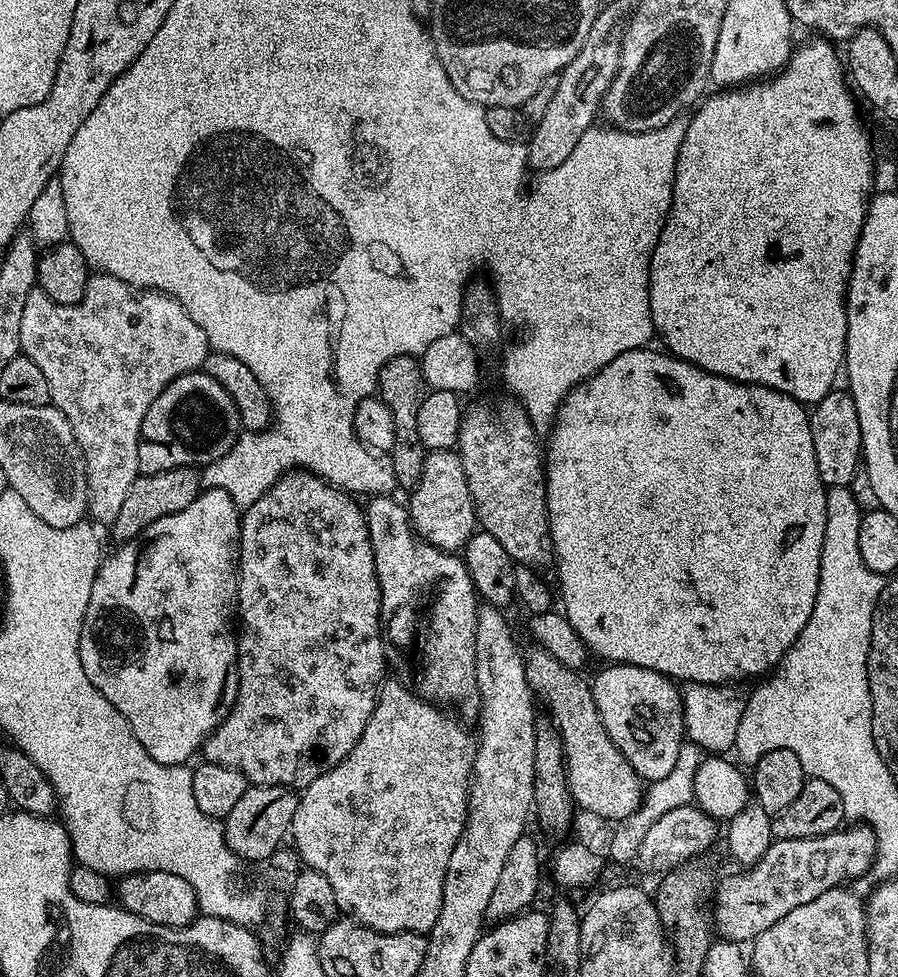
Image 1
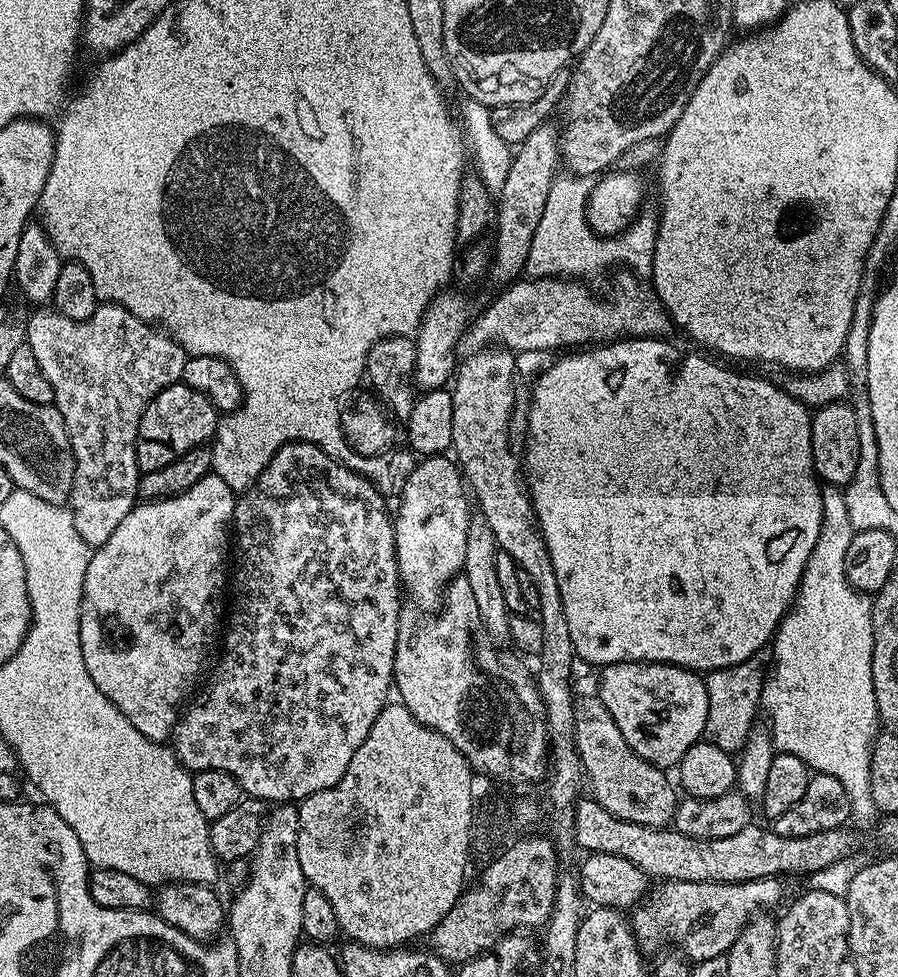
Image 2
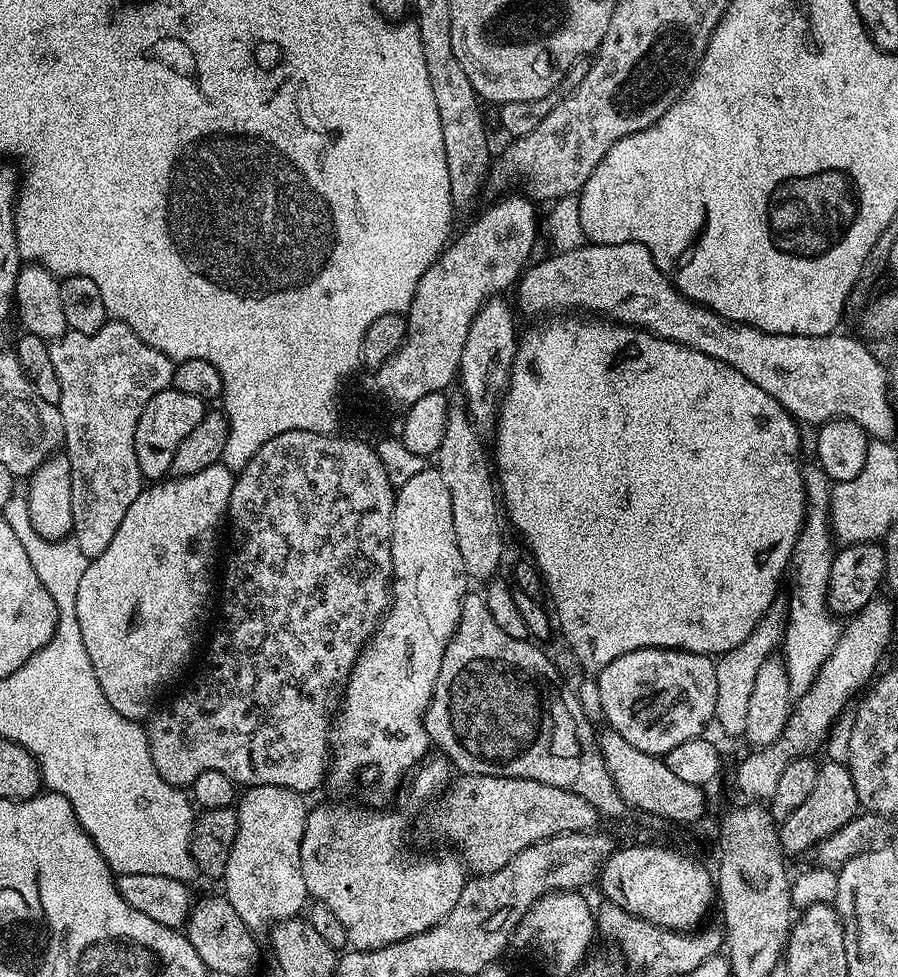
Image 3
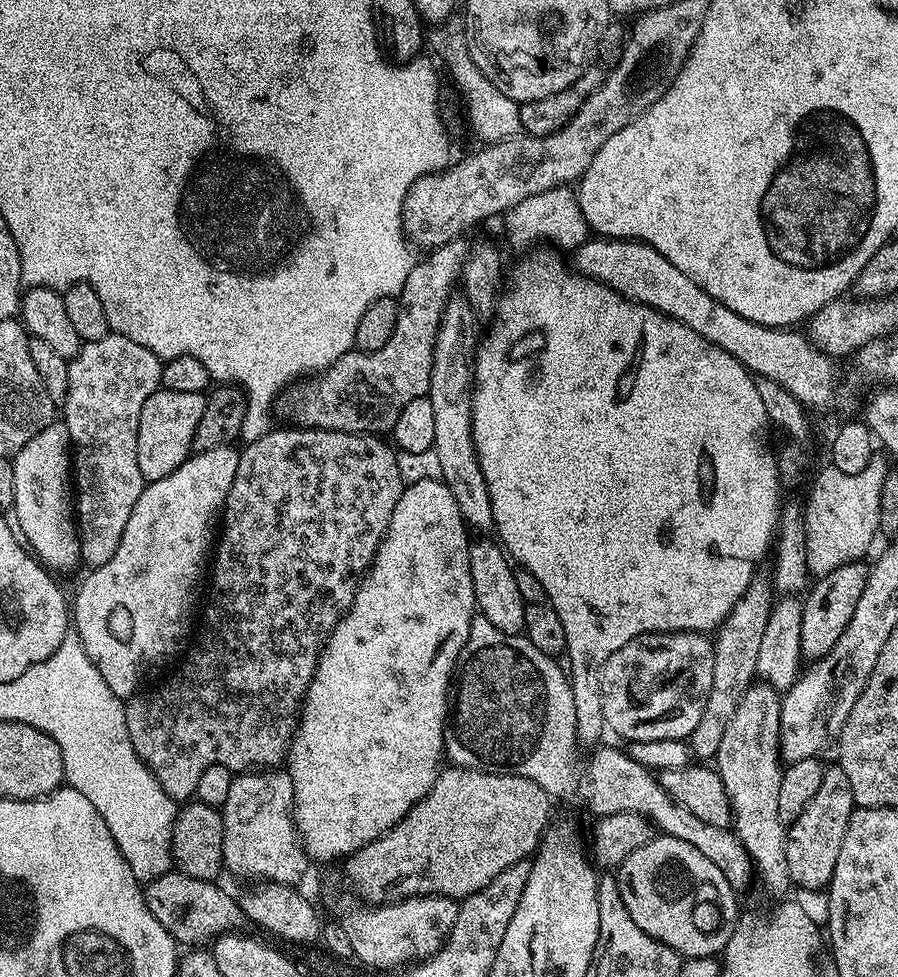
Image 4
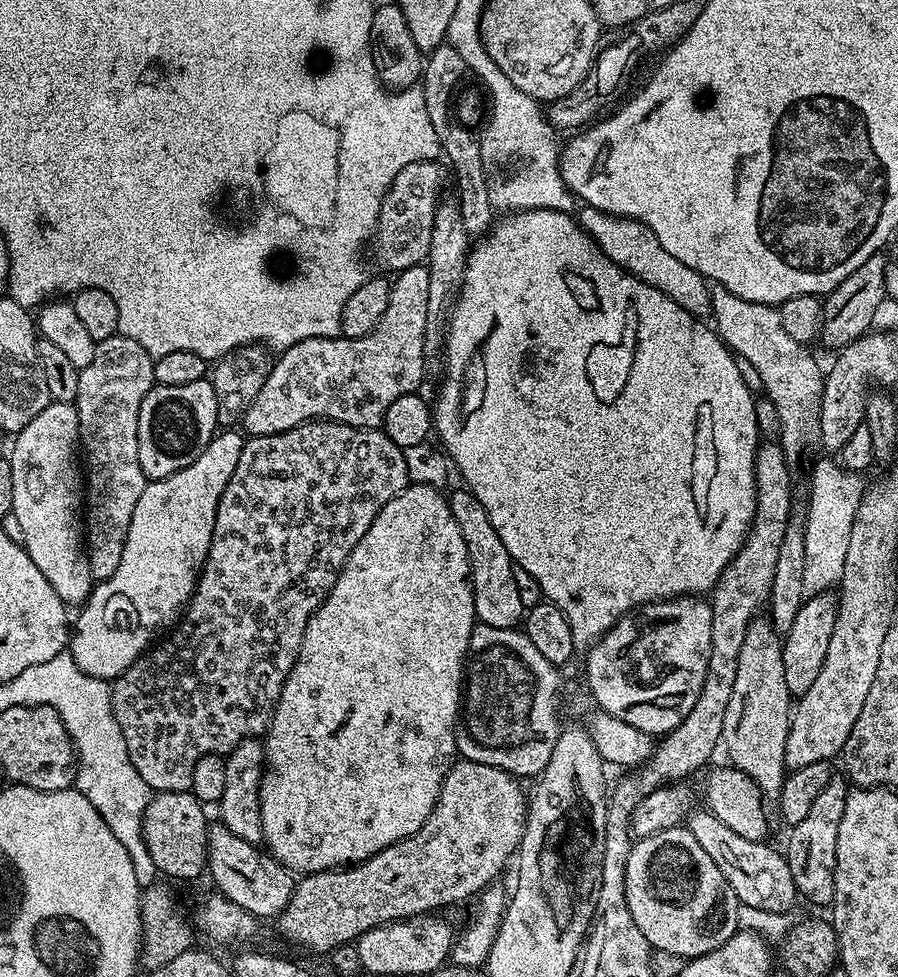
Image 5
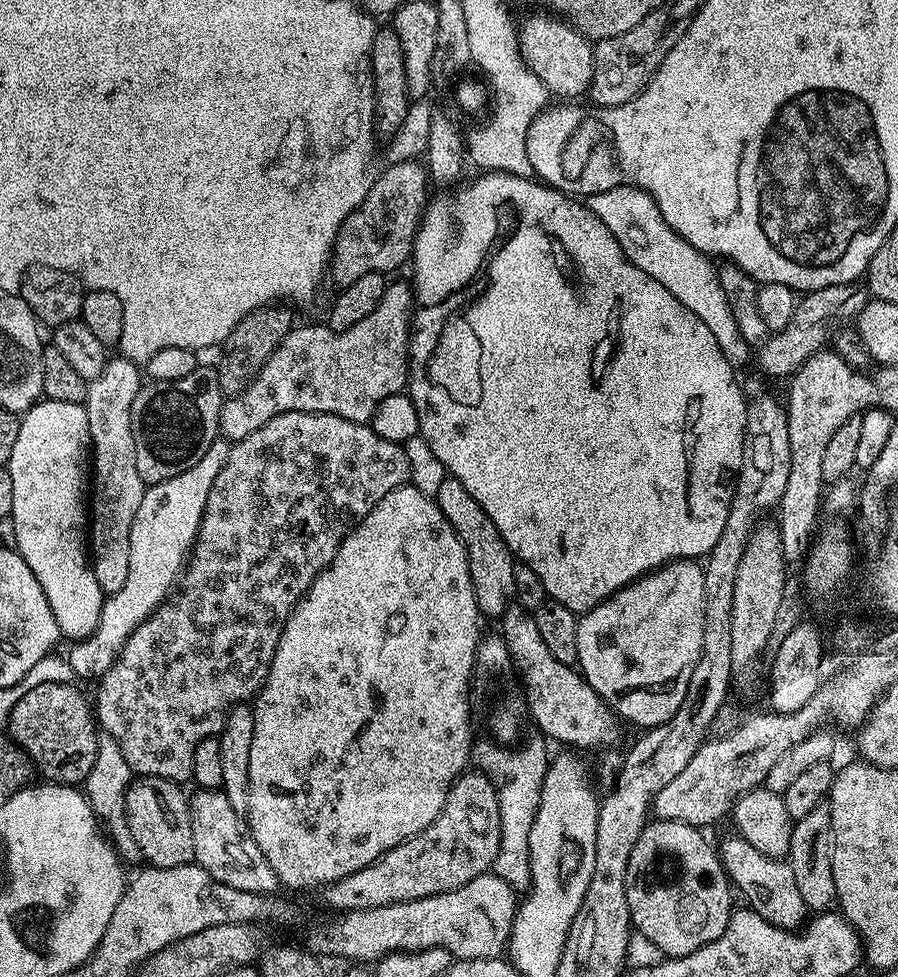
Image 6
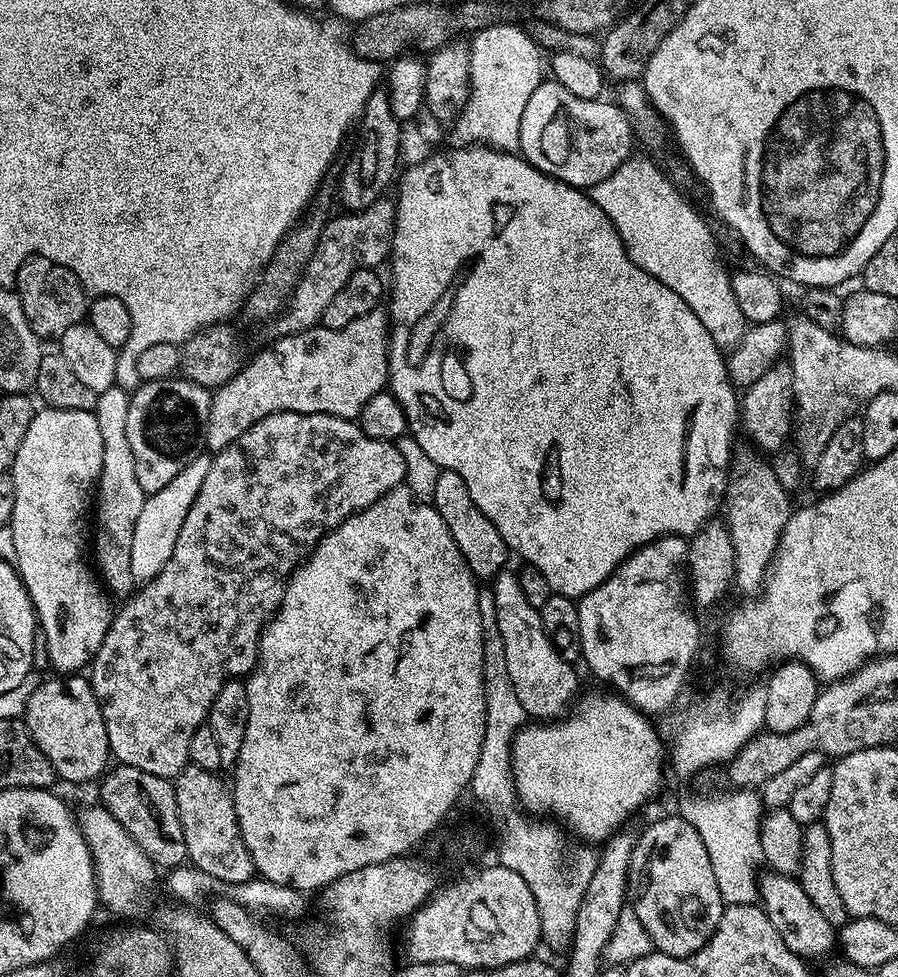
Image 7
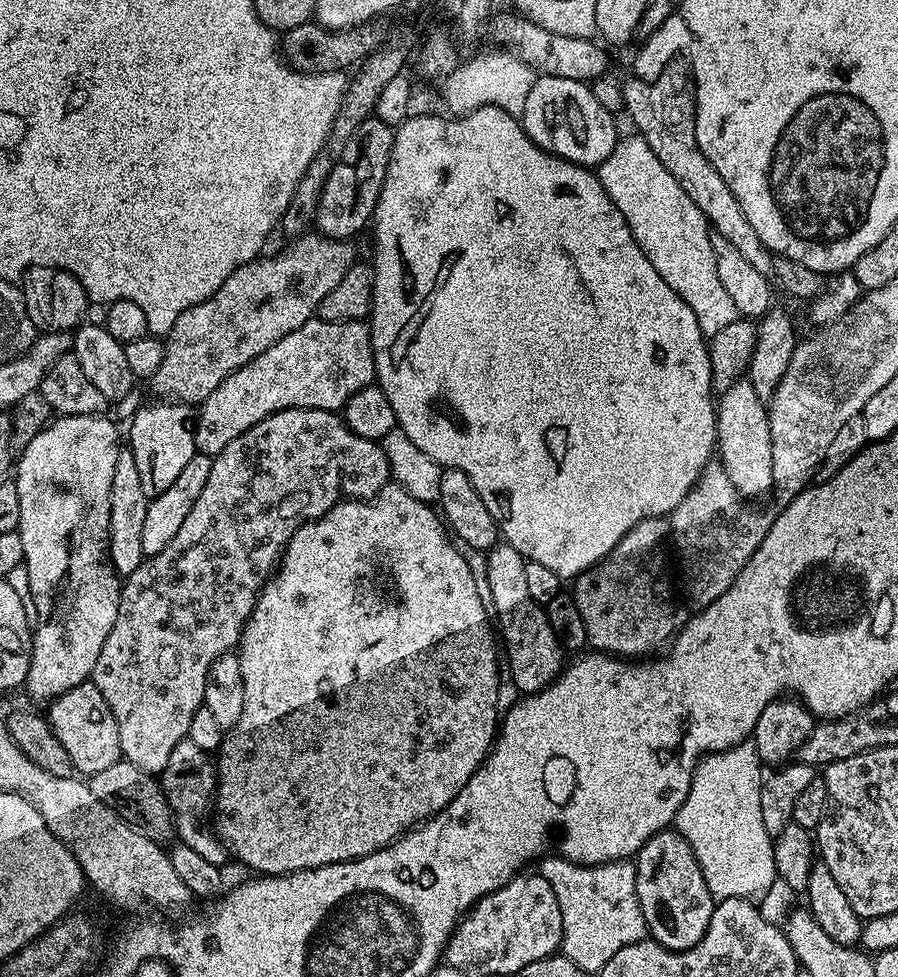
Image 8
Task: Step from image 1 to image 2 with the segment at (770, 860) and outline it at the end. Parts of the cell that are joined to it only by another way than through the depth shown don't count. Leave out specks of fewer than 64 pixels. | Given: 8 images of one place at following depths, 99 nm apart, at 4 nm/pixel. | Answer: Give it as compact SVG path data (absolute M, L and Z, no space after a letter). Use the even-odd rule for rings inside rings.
M774 876L737 884L669 880L631 909L632 932L644 950L660 948L673 940L684 947L683 955L689 961L718 958L729 952L742 930L757 914L772 910L768 908L783 898L784 882Z

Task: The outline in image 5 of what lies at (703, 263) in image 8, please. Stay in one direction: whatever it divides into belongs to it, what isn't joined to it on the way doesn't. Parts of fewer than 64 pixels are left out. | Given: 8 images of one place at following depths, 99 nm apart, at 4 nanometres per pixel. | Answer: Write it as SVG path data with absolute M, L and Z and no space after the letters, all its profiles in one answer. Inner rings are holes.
M584 206L581 209L578 223L600 247L606 259L613 260L619 268L632 273L637 280L645 280L650 286L662 290L690 315L701 318L712 316L712 289L709 281L705 280L702 274L698 274L698 270L690 270L686 262L678 262L674 254L669 254L666 246L658 242L658 234L654 234L650 226L640 220L609 216L607 212L597 208Z

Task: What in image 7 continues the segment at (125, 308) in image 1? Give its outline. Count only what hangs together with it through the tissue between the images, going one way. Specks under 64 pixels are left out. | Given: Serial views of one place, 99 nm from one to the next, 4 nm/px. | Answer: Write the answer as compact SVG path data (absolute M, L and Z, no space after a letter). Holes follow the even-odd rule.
M120 386L99 393L96 397L95 414L98 418L98 430L102 433L102 470L100 479L94 489L94 539L91 541L91 551L96 551L94 568L98 573L109 597L127 598L136 591L138 581L134 578L134 568L130 566L130 548L134 546L134 526L138 526L138 514L142 514L142 506L146 494L142 486L138 486L138 477L134 470L134 454L130 450L130 441L126 438L126 410L130 410L129 393L123 392Z

